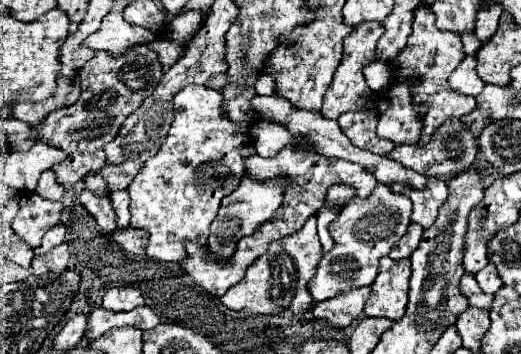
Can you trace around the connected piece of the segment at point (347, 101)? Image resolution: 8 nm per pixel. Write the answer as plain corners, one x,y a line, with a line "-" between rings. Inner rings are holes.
364,22
352,28
352,32
344,38
344,52
342,52
342,62
334,72
334,80
324,96
322,104
322,116
330,120
338,120
340,114
344,112
358,112
360,108
370,108
376,106
378,96
368,88
364,80
364,66
368,66
372,60
376,60
376,42
384,34
384,26
380,22

